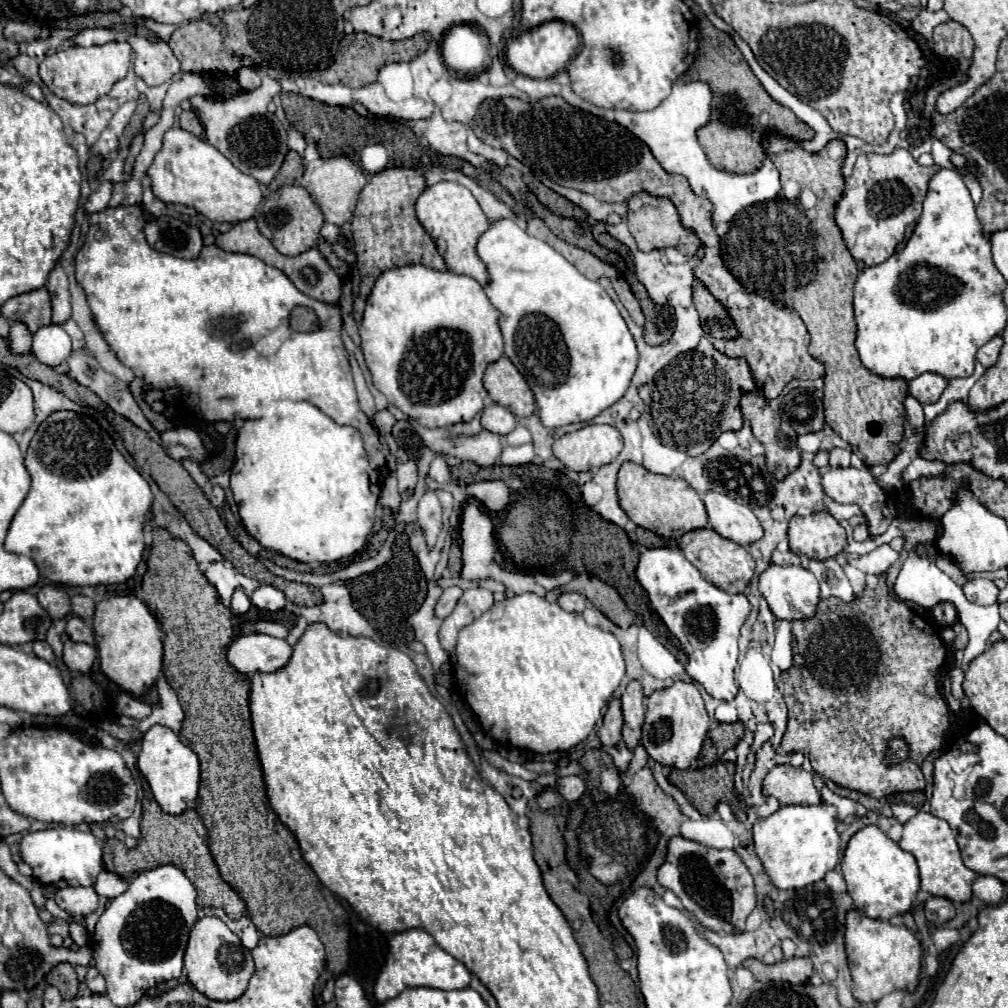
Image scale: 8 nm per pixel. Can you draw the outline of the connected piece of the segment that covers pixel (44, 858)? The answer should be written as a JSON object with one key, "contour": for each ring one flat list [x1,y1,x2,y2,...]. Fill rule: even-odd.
{"contour":[[52,827,52,829,44,829,44,831,36,831,36,833,26,833,20,841,20,857,22,857,22,861,26,861,32,867,34,879,42,885,50,885,50,883,64,879,68,885,90,887,90,885,94,885,98,873,104,869,104,865,102,865,102,841,96,839,92,833,84,833,84,831,74,829,74,827]]}

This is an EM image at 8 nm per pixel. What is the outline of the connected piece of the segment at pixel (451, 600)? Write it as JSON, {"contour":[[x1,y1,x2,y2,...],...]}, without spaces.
{"contour":[[448,587,448,589,444,589,442,597,436,603,436,617,440,617,440,619,448,617,452,613,456,601,460,599,460,595,462,595,462,589,460,587]]}

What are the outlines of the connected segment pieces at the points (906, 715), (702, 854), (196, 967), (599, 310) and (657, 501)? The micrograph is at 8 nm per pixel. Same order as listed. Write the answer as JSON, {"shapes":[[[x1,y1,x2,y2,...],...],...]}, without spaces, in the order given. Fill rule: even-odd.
{"shapes":[[[886,575,878,577,872,595,860,595,850,603,828,597,818,603,814,617,794,621,792,651,794,665,782,673,778,684,788,708,788,723,776,753,802,753,822,779,830,779,840,787,866,793,874,799,900,791,922,791,926,781,920,771,920,759,942,747,944,733,950,725,951,712,938,689,938,671,944,665,946,649,926,621,920,619,918,629,916,613,904,601,890,597],[896,737,902,737,910,745,910,759,888,765,884,761,888,743]],[[684,837,668,841,666,859,658,869,658,883,676,893,684,909,710,931,742,933,744,921,756,907,754,881,748,867,732,849,712,849]],[[202,917,190,931,184,953,184,969,188,981,208,999,234,1001,246,991,248,979,254,973,254,961,250,951,242,947,238,935,232,933,222,919]],[[512,219,492,221,488,231,478,239,476,251,490,271,486,295,500,311,504,353,534,391,542,423,556,429,570,423,592,421,598,413,620,401,636,373,638,351,626,321,604,287,584,277,568,259,548,243,528,235]],[[624,463,620,467,618,497,622,509,638,527,654,531,656,535,662,537,678,537,686,531,702,529,708,525,706,507,700,495,684,479,654,475,636,463]]]}

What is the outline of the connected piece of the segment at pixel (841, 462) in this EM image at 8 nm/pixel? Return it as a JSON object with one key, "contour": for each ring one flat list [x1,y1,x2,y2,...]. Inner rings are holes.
{"contour":[[832,449,830,451,830,467,848,467,850,465,850,449]]}

